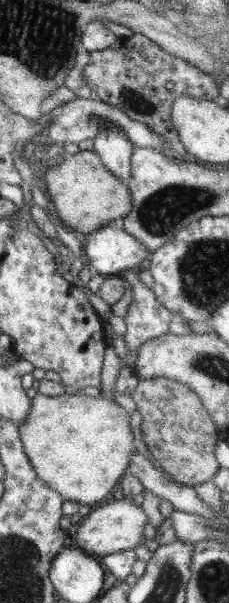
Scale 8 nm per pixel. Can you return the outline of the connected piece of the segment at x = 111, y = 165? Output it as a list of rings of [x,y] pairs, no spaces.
[[[104,129],[93,138],[93,149],[101,165],[123,185],[130,180],[132,143],[118,129]]]

